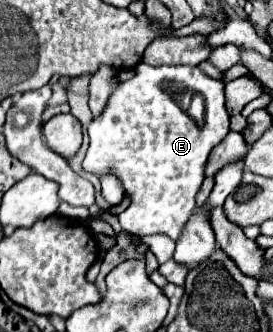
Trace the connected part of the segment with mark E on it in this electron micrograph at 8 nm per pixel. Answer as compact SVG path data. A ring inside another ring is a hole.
M140 63L136 67L136 75L124 83L118 85L118 89L112 91L110 101L100 117L94 117L94 121L88 125L90 135L90 147L86 153L86 159L82 161L82 167L90 173L102 175L102 173L116 173L126 195L132 199L130 207L120 213L120 225L126 233L144 237L154 233L166 233L174 241L178 239L182 225L188 221L196 207L196 193L204 181L204 165L210 155L210 151L226 137L230 131L230 115L224 107L224 83L216 81L208 75L204 75L198 67L190 65L162 65L152 67L146 63ZM190 95L202 95L206 103L206 115L204 121L194 121L188 111L182 105L182 97Z

